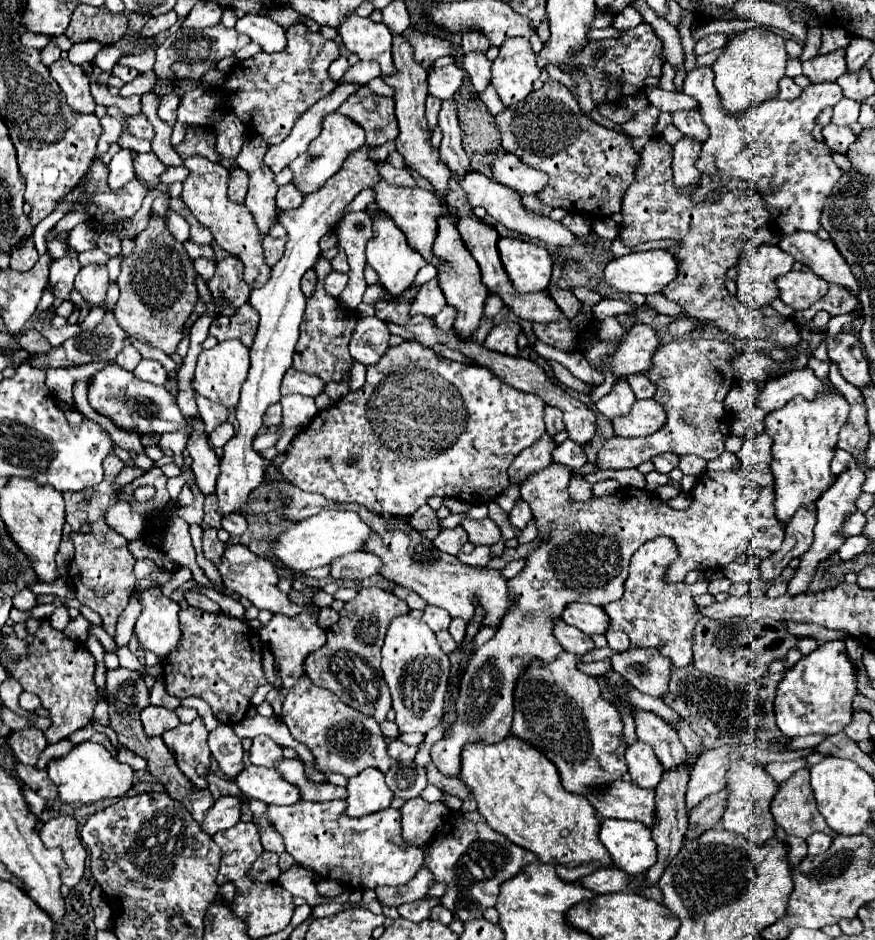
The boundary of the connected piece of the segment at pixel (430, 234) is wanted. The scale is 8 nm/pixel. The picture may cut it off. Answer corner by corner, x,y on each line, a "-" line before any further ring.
380,180
380,184
374,188
374,192
376,192
376,204
384,212
388,212
394,218
394,222
402,228
408,244
416,252
420,252
426,258
428,264
440,268
442,260
436,258
436,254
432,252
432,244
434,244
434,238
436,238
436,230
438,230
438,218
440,216
450,218
450,214
444,212
444,206
440,204
440,200
432,192
426,192
422,188
400,188
400,186
392,186
384,180

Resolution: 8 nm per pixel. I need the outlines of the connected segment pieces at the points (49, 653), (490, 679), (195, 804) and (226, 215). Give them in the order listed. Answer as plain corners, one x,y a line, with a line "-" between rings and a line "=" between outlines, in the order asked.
48,620
42,628
38,628
34,642
28,646
26,660
10,662
6,668
14,678
18,678
26,692
38,694
42,706
50,710
52,726
46,730
48,744
68,738
72,732
92,722
94,704
98,702
98,690
94,684
94,656
84,644
78,644
66,638
60,630
54,630
=
768,434
754,436
752,440
744,440
742,450
738,452
740,460
740,470
736,472
714,472
706,470
704,474
698,476
690,498
692,504
686,510
674,510
666,502
658,498
654,492
646,492
644,489
630,489
622,492
622,499
616,494
610,496
592,496
584,504
574,504
570,502
568,496
568,480
572,474
572,468
552,462
544,470
534,472
528,476
528,480
520,486
522,498
532,506
532,512
538,520
538,534
550,530
550,540
536,548
528,558
524,570
510,580
508,588
512,594
516,594
516,608
510,610
504,616
504,622
500,624
500,630
494,634
492,640
488,640
482,648
478,648
462,674
462,684
458,684
458,696
456,696
456,722
450,726
448,734
444,734
434,746
432,746
432,762
444,776
460,776
462,770
462,750
466,744
474,742
502,742
504,738
510,736
512,728
512,718
514,718
514,688
532,664
532,660
540,660
544,664
554,662
556,656
564,650
558,640
552,634
552,618
560,616
560,610
564,610
566,604
570,602
590,602
604,606
612,600
618,600
624,594
624,580
626,580
626,570
630,564
632,554
636,552
638,546
642,546
646,540
652,540
656,536
668,536
674,540
678,546
678,560
674,562
674,572
670,570
670,580
684,580
686,572
690,570
700,570
704,574
712,574
726,564
734,562
738,556
748,554
752,546
766,548
770,552
776,552
784,540
784,522
780,522
774,514
774,482
772,482
772,472
770,472
770,454
772,438
=
116,668
116,670
106,670
106,692
108,692
108,714
110,714
110,728
114,728
114,732
118,734
118,742
122,746
128,746
132,752
136,752
138,756
148,760
148,772
152,776
156,776
166,792
176,798
178,802
182,802
186,806
186,810
192,814
192,818
202,824
206,812
212,808
214,798
210,794
210,790
196,790
192,786
192,782
188,782
188,778
180,772
172,752
164,746
164,740
158,736
148,736
142,728
140,722
140,710
146,708
148,702
148,686
144,682
144,676
136,670
126,670
126,668
=
196,154
192,158
184,160
184,166
188,168
188,178
182,182
182,200
194,214
194,218
206,226
214,240
232,256
238,256
244,262
244,280
250,288
262,286
264,280
268,280
270,266
264,262
264,250
262,250
262,234
258,232
252,214
248,214
248,208
242,204
232,204
226,196
228,188
228,168
224,168
220,162
210,162
208,158

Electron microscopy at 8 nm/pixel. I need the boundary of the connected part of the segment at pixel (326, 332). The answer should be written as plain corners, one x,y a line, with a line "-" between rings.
320,256
316,260
316,264
312,266
312,270
316,272
316,286
314,286
314,294
306,301
306,309
300,325
300,335
295,347
296,352
293,355
292,367
298,372
316,374
324,382
330,382
332,378
340,378
340,374
344,374
344,370
352,368
354,360
348,352
348,338
352,334
352,326
354,326
356,318
350,310
342,310
340,302
336,298
332,298
330,294
326,294
324,288
322,288
322,282
324,282
326,274
332,272
328,260
324,256

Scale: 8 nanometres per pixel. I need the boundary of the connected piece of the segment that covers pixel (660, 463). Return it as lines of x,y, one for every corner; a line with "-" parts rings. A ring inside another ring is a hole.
658,454
652,462
654,462
654,470
656,472
660,472
660,474
668,474
672,468
676,468
678,466
678,456
676,454

